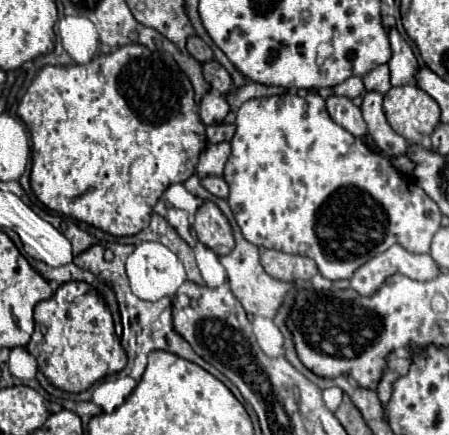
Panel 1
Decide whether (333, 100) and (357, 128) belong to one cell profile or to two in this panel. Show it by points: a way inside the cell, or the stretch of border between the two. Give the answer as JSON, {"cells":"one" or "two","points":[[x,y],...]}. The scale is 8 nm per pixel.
{"cells":"one","points":[[351,108],[353,126]]}

